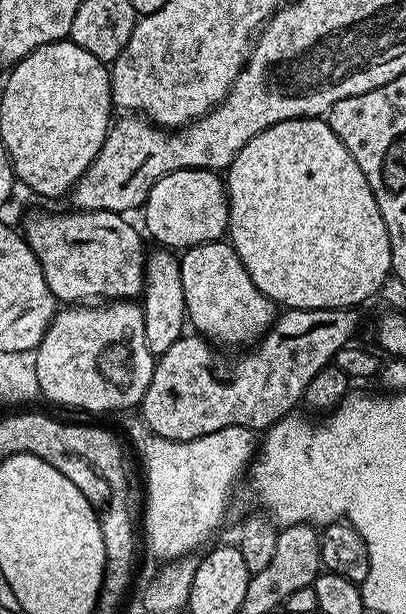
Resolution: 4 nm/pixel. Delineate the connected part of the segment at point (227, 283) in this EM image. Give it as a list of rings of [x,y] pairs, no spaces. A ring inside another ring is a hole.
[[[227,240],[211,241],[205,245],[195,245],[192,249],[183,250],[179,254],[182,277],[182,291],[185,293],[185,311],[187,324],[192,325],[199,336],[212,342],[213,346],[225,345],[228,349],[240,349],[255,346],[256,342],[267,333],[268,328],[278,316],[277,306],[258,287],[254,287],[254,279],[246,271],[240,256]]]

